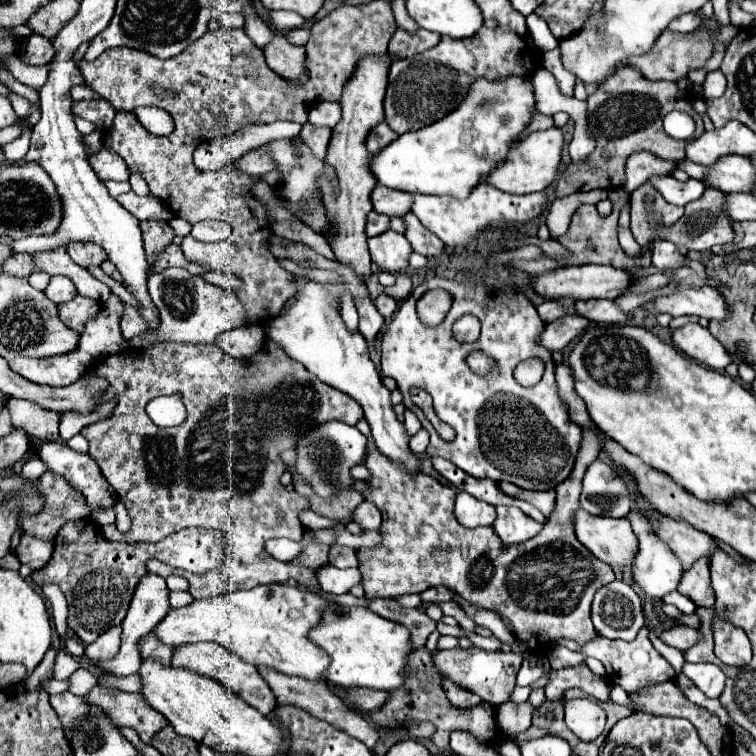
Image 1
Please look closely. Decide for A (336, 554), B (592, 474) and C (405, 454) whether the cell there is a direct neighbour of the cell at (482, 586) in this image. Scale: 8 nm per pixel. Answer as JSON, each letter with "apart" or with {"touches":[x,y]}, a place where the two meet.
{"A":{"touches":[358,559]},"B":{"touches":[582,482]},"C":{"touches":[396,461]}}

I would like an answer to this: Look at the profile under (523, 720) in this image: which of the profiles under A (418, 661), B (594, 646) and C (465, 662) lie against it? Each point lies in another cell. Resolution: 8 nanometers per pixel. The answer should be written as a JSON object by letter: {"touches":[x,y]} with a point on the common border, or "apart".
{"A":{"touches":[495,721]},"B":"apart","C":{"touches":[501,704]}}

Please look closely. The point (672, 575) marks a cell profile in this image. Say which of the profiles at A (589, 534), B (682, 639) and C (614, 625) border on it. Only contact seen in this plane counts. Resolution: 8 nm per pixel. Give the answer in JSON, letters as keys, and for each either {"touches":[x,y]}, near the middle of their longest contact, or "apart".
{"A":{"touches":[637,542]},"B":"apart","C":{"touches":[633,585]}}

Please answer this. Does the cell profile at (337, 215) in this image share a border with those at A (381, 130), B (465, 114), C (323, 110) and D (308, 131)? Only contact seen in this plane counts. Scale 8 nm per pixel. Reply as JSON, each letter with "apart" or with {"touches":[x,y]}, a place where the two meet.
{"A":{"touches":[366,136]},"B":{"touches":[370,172]},"C":{"touches":[340,115]},"D":{"touches":[326,144]}}

